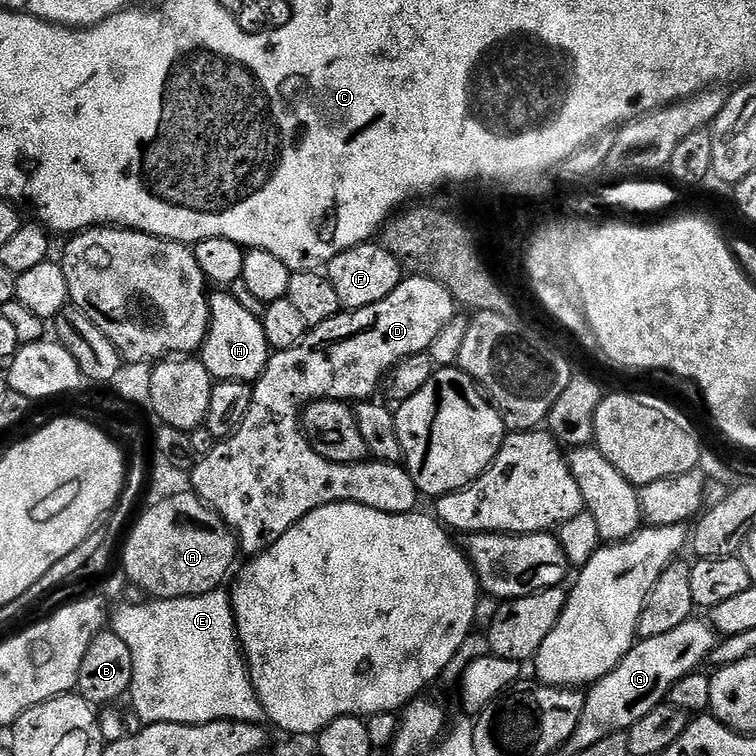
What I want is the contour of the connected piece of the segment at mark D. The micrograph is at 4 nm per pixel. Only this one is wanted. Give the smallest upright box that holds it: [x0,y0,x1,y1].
[190,274,458,554]

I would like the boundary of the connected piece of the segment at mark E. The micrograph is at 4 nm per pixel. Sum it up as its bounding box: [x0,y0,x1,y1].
[110,590,265,725]

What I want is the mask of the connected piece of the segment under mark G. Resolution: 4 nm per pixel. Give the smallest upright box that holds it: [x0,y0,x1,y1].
[563,618,718,754]

